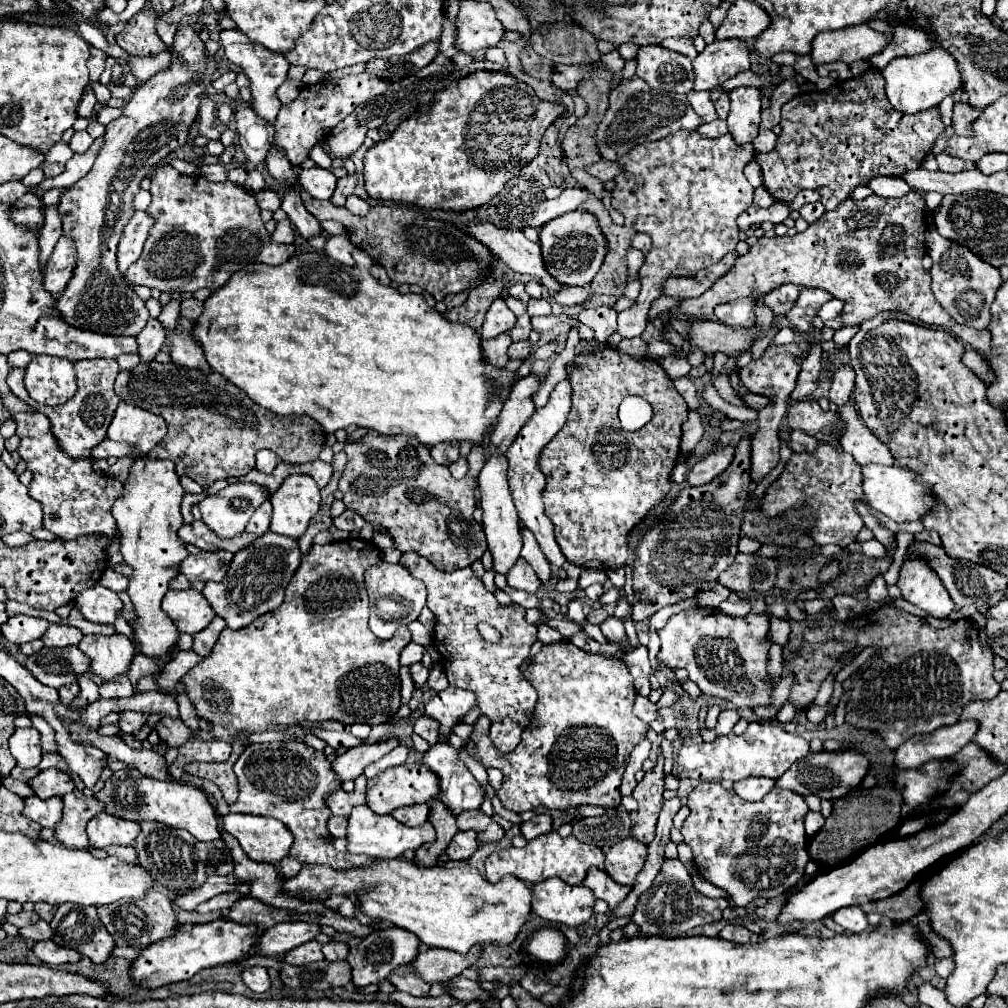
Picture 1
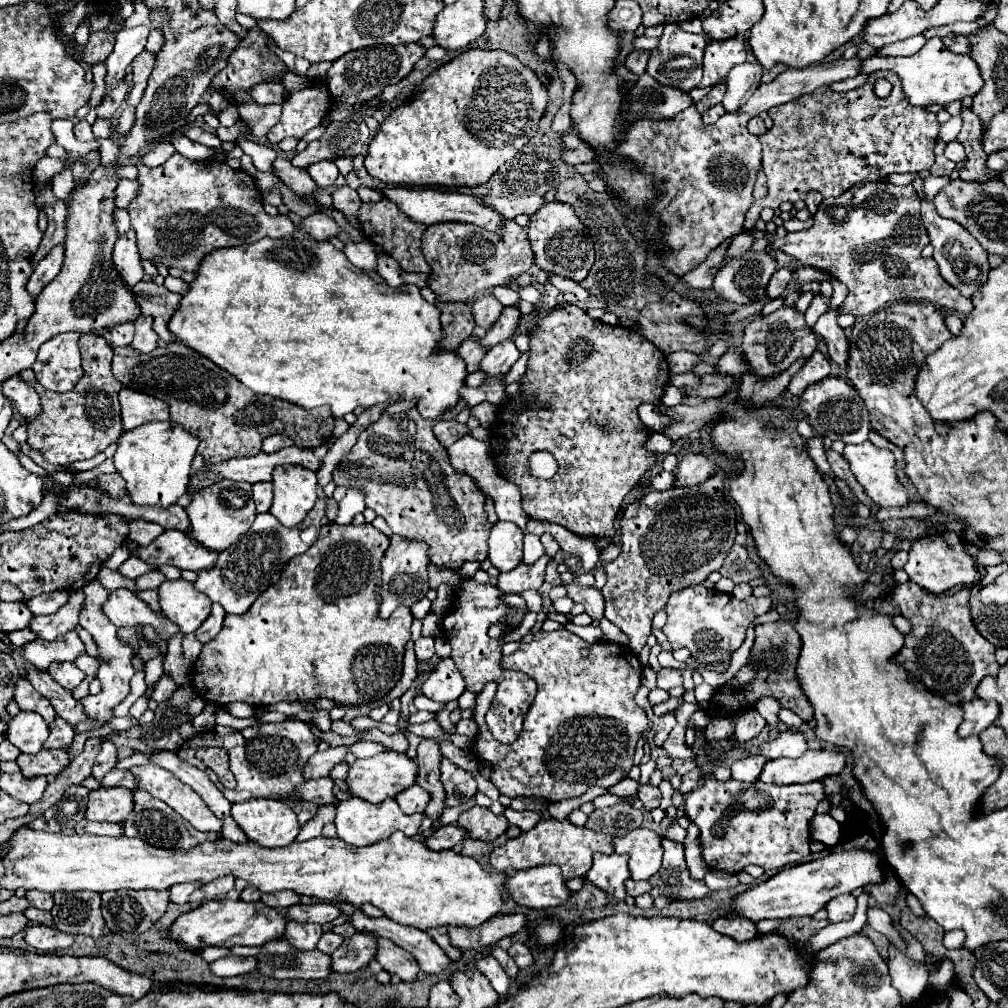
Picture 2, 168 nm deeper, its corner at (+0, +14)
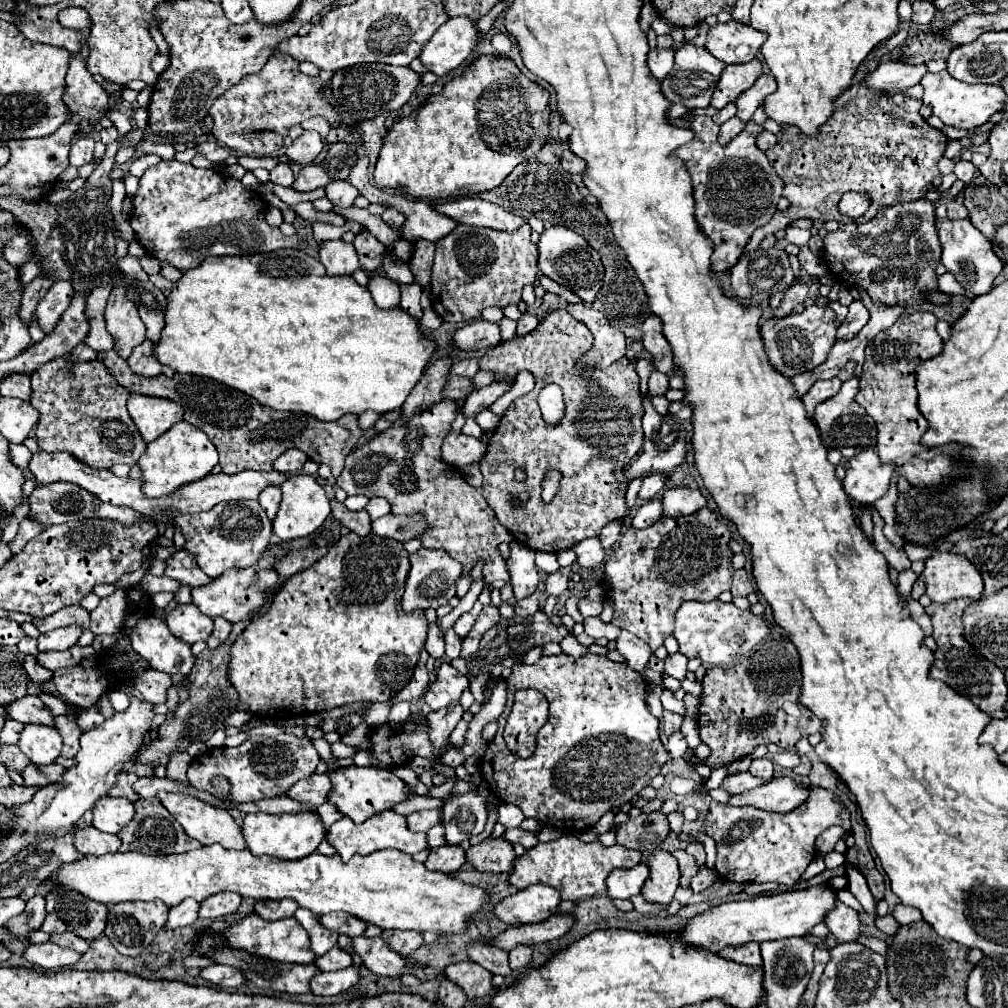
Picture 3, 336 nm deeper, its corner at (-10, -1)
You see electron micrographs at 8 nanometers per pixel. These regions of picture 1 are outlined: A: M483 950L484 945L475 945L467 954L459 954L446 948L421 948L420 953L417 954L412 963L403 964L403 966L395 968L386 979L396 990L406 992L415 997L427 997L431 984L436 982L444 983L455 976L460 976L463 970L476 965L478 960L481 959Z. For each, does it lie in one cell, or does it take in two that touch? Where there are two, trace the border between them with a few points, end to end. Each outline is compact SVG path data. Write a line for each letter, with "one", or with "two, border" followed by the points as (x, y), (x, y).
A: two, border (412, 963), (411, 968), (430, 984)

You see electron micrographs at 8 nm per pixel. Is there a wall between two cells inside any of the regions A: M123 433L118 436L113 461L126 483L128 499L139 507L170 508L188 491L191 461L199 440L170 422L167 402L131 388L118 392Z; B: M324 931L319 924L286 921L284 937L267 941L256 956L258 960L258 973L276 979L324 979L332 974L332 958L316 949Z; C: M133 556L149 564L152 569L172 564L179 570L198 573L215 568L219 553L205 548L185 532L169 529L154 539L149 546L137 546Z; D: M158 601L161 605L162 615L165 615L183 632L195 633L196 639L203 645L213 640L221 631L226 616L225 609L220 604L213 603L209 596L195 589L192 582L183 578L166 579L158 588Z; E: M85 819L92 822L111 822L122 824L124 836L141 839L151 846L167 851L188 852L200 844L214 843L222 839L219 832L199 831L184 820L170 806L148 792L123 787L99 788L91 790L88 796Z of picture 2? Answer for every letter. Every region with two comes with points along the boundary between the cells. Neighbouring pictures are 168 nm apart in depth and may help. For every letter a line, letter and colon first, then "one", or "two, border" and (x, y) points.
A: two, border (169, 421), (149, 421), (124, 431)
B: two, border (284, 936), (293, 947), (299, 950), (315, 949)
C: one
D: two, border (214, 603), (208, 615), (194, 632)
E: two, border (132, 791), (132, 810), (125, 819), (119, 822)

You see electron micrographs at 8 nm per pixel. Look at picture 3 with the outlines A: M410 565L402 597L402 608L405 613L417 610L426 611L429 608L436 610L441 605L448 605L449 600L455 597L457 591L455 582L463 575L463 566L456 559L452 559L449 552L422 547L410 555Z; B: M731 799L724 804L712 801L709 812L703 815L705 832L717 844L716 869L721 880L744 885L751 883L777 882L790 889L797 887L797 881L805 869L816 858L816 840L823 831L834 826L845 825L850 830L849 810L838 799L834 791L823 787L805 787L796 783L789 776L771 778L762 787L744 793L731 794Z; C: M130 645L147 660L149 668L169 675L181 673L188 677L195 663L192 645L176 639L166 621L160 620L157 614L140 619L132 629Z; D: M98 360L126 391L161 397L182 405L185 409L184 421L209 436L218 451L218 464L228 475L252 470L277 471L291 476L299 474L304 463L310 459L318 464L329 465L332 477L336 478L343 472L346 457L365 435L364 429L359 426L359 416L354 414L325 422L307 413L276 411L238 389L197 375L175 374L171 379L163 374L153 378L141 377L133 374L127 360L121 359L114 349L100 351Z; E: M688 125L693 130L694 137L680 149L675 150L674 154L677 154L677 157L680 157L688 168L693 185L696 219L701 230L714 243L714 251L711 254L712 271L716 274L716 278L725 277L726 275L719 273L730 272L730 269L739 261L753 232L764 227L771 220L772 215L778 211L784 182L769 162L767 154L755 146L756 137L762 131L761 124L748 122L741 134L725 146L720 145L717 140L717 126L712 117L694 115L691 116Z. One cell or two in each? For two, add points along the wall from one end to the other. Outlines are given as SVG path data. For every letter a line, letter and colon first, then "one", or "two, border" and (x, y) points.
A: one
B: two, border (807, 787), (804, 800), (789, 812), (773, 813), (750, 805), (726, 804)
C: one
D: two, border (308, 458), (298, 448), (288, 448), (273, 462), (274, 470)
E: one

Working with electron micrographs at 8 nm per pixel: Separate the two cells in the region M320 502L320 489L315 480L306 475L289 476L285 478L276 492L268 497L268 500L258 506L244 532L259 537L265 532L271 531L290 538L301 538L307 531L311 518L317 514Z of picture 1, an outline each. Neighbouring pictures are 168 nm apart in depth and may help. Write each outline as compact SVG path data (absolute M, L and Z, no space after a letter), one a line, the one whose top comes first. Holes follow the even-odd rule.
M292 475L268 499L272 505L270 531L298 539L317 514L321 495L315 480L306 475Z
M270 500L262 502L258 508L255 510L255 513L252 514L245 527L245 531L248 534L253 534L255 536L261 536L265 532L270 531L270 525L272 520L272 505Z

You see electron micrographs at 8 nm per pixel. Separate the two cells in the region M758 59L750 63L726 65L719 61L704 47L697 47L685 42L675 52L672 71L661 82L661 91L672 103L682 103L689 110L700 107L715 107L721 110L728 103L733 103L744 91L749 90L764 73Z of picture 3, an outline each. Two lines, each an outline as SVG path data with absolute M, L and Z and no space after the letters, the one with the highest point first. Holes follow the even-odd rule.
M685 42L675 52L672 71L661 82L661 91L672 103L682 103L689 110L709 107L715 87L726 67L704 47L697 47Z
M753 59L750 61L750 63L726 65L715 87L715 92L713 92L713 96L710 100L711 107L721 110L728 103L735 102L739 95L753 87L757 79L759 79L759 77L761 77L761 75L764 73L761 66L762 64L758 61L758 59Z

